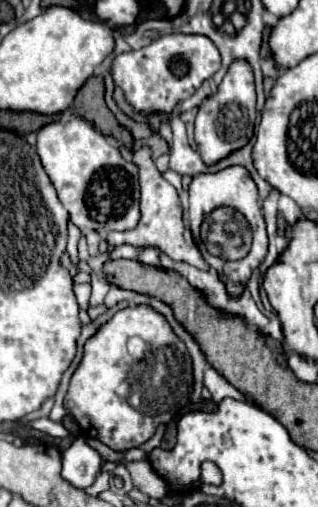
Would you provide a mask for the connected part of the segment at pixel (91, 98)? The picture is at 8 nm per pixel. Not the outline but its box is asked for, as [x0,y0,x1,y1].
[73,75,133,147]

